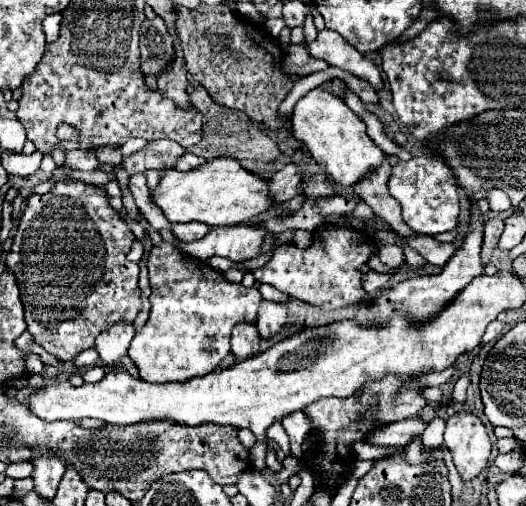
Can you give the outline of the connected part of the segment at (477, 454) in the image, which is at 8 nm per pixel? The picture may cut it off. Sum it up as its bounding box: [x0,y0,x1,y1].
[444,410,492,480]

